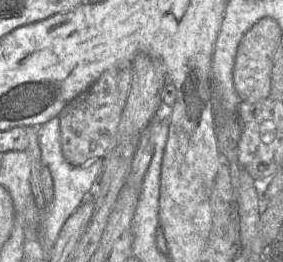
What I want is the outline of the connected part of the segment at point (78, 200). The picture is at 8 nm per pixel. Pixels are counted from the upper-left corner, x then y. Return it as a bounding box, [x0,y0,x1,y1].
[37,117,104,233]

